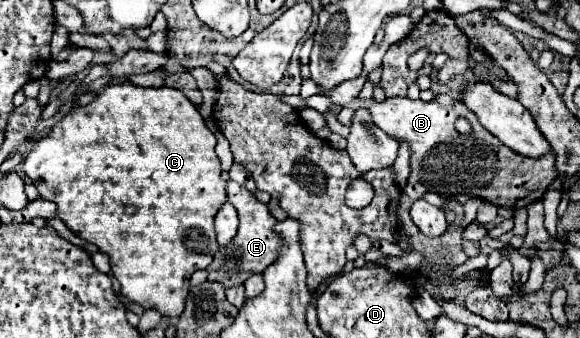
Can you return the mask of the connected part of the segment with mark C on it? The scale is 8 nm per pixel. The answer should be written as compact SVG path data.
M123 81L123 83L103 87L89 105L73 107L51 129L51 133L47 137L39 139L33 145L33 149L25 157L23 171L33 181L33 185L39 189L41 197L47 201L53 201L57 205L57 217L73 233L79 235L81 239L89 241L89 243L95 243L99 247L99 251L109 257L111 273L121 283L121 293L127 299L131 299L133 303L139 303L143 309L155 309L161 315L169 317L171 321L177 321L179 315L183 313L183 307L185 307L191 275L197 269L207 269L207 265L213 261L215 251L219 249L219 243L215 239L215 229L213 229L213 217L219 211L219 207L227 201L227 195L225 195L225 181L221 179L221 165L219 165L219 159L215 155L215 145L217 145L215 135L207 129L201 113L187 97L183 97L183 93L179 93L177 89L171 89L171 87L153 89L153 87L137 87L131 81Z

